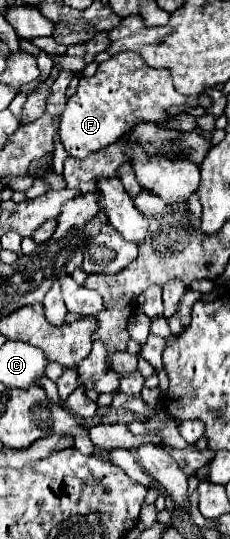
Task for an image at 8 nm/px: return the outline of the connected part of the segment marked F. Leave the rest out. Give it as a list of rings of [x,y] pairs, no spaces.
[[[119,52],[107,62],[101,62],[95,76],[81,78],[77,92],[67,100],[65,112],[61,114],[61,142],[71,156],[83,160],[117,142],[137,122],[171,120],[171,106],[197,108],[199,100],[197,96],[179,94],[169,70],[147,66],[137,52]]]

